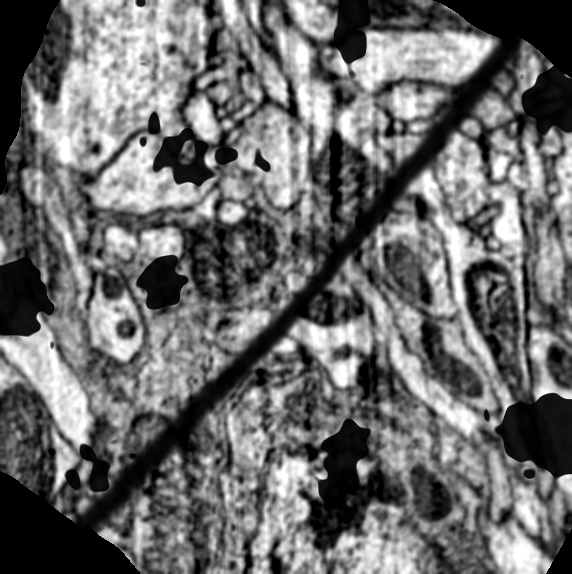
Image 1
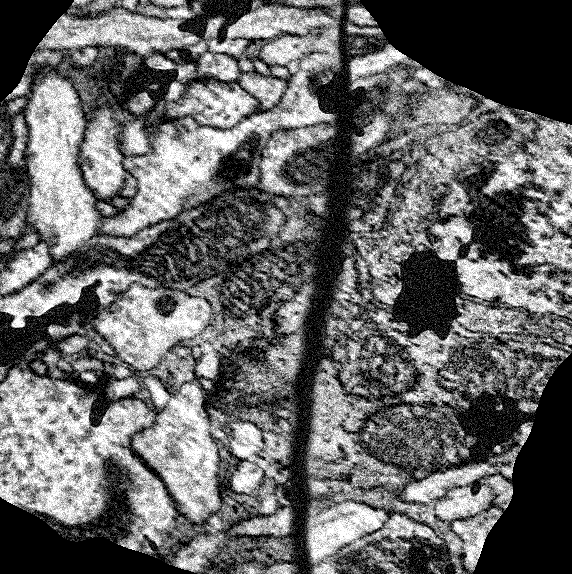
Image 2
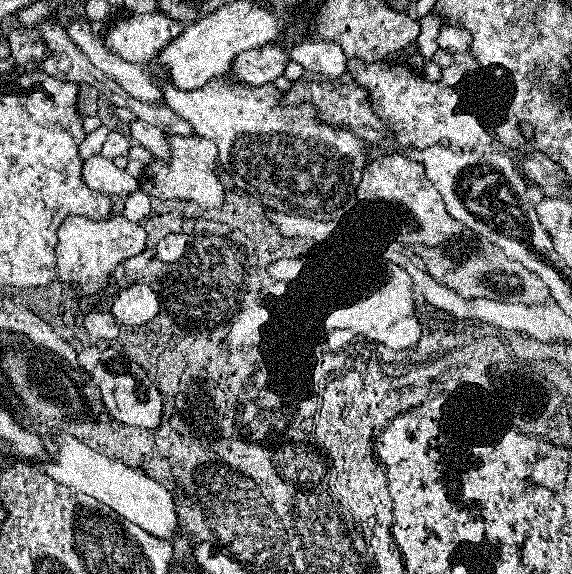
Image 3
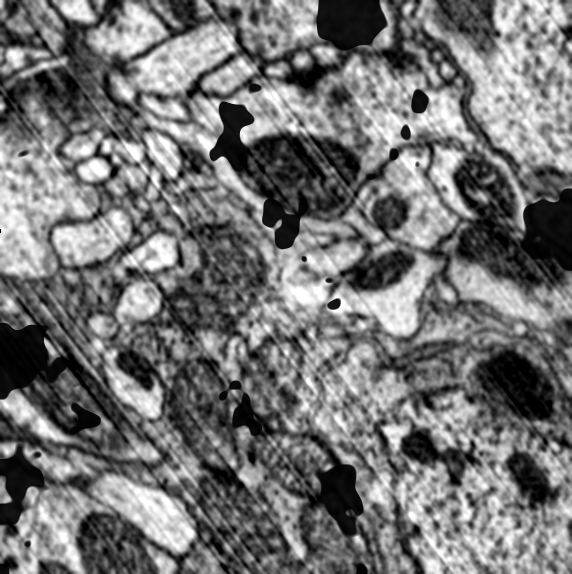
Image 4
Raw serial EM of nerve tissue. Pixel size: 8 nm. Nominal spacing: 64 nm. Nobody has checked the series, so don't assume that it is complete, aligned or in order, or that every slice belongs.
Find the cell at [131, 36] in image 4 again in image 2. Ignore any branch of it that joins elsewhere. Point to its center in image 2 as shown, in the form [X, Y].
[31, 263]

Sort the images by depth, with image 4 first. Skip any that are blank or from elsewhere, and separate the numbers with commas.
4, 3, 1, 2

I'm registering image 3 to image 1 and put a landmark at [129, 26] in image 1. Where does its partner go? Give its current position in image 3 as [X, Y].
[6, 136]

